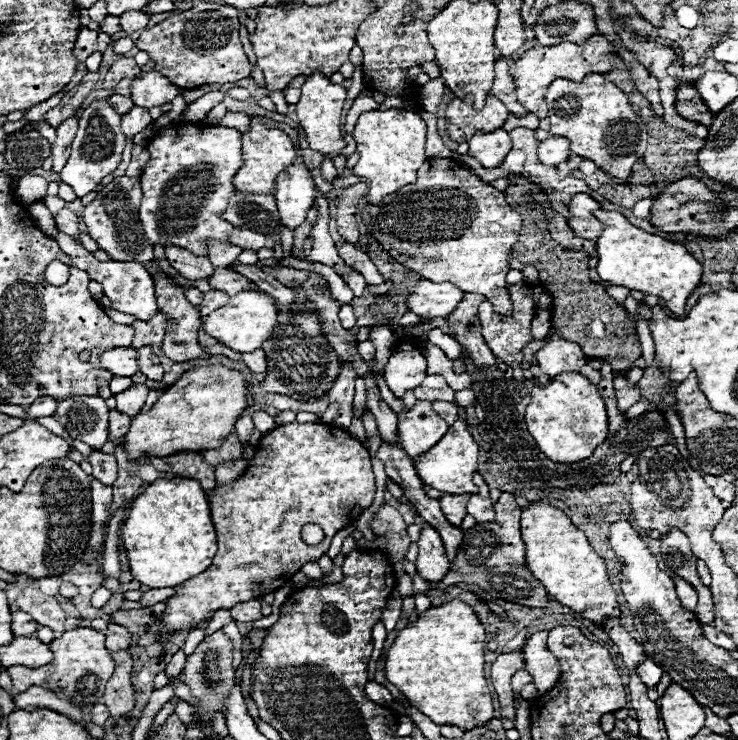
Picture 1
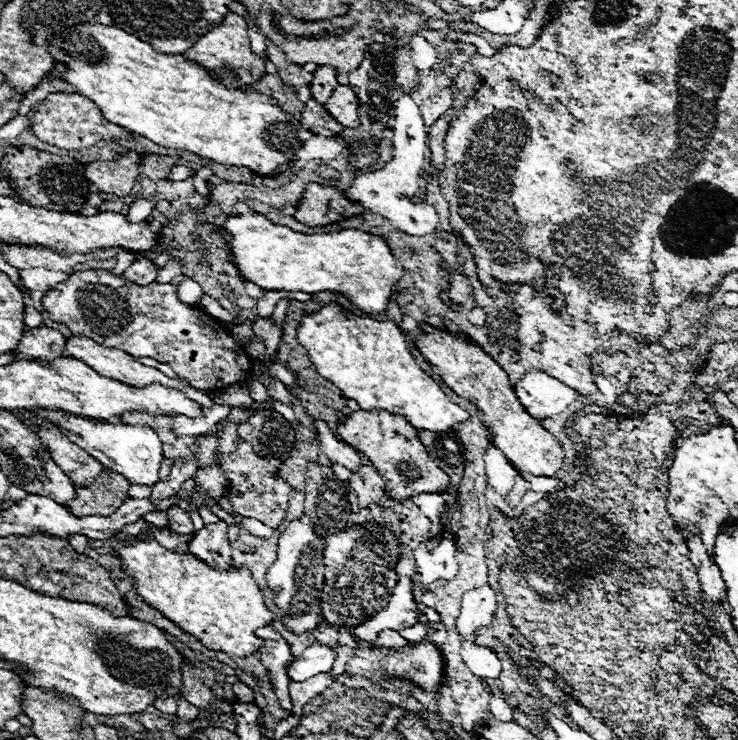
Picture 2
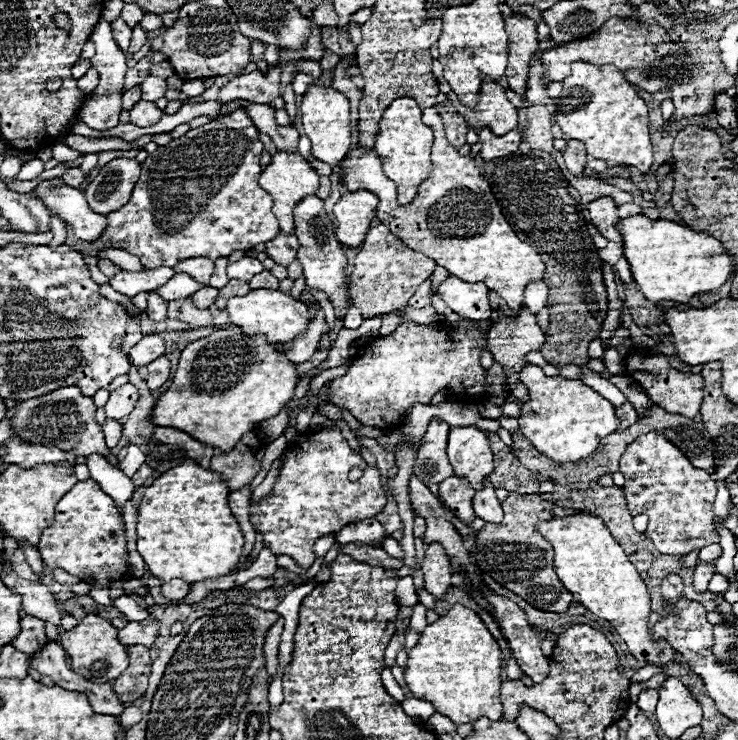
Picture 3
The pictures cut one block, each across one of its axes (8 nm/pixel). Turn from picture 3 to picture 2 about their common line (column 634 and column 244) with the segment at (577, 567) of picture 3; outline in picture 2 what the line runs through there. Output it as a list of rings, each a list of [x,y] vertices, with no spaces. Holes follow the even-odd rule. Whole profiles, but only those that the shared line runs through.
[[[140,534],[132,546],[120,544],[116,554],[136,596],[174,622],[182,632],[200,640],[206,648],[226,652],[232,658],[246,658],[262,646],[262,640],[254,636],[254,630],[270,624],[272,612],[266,608],[262,592],[246,568],[218,572],[212,566],[194,560],[190,554],[178,556],[172,550],[162,548],[144,534]]]

